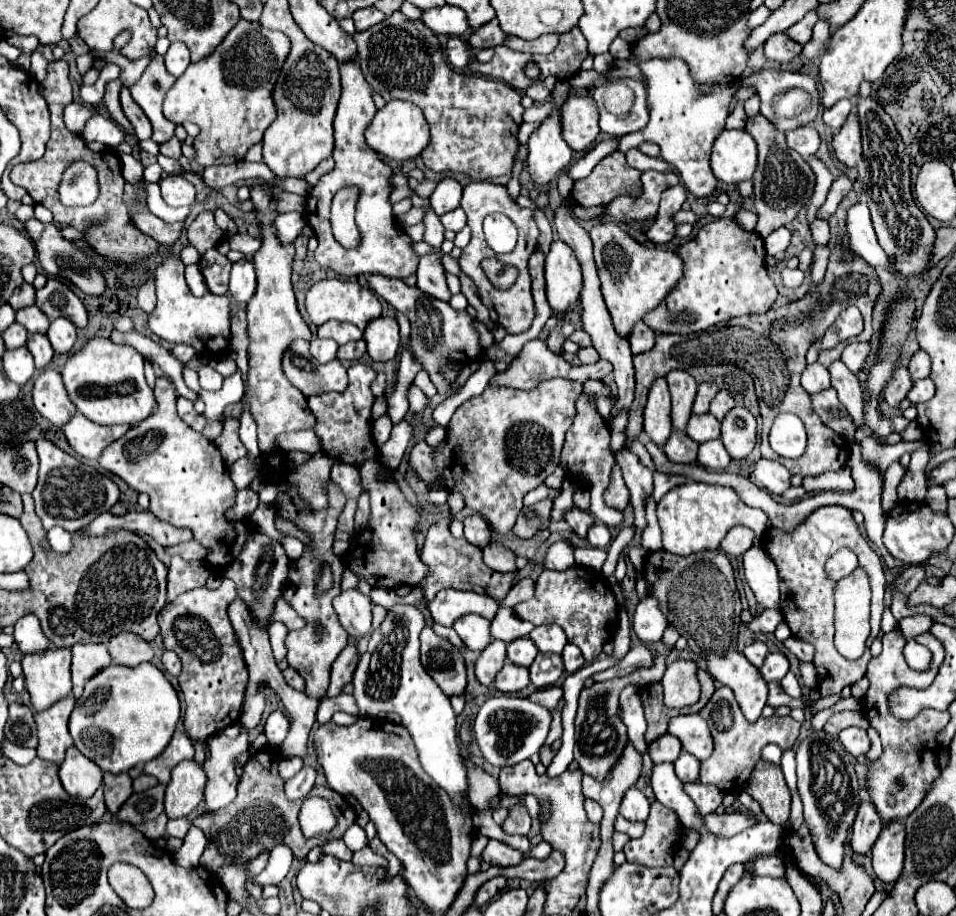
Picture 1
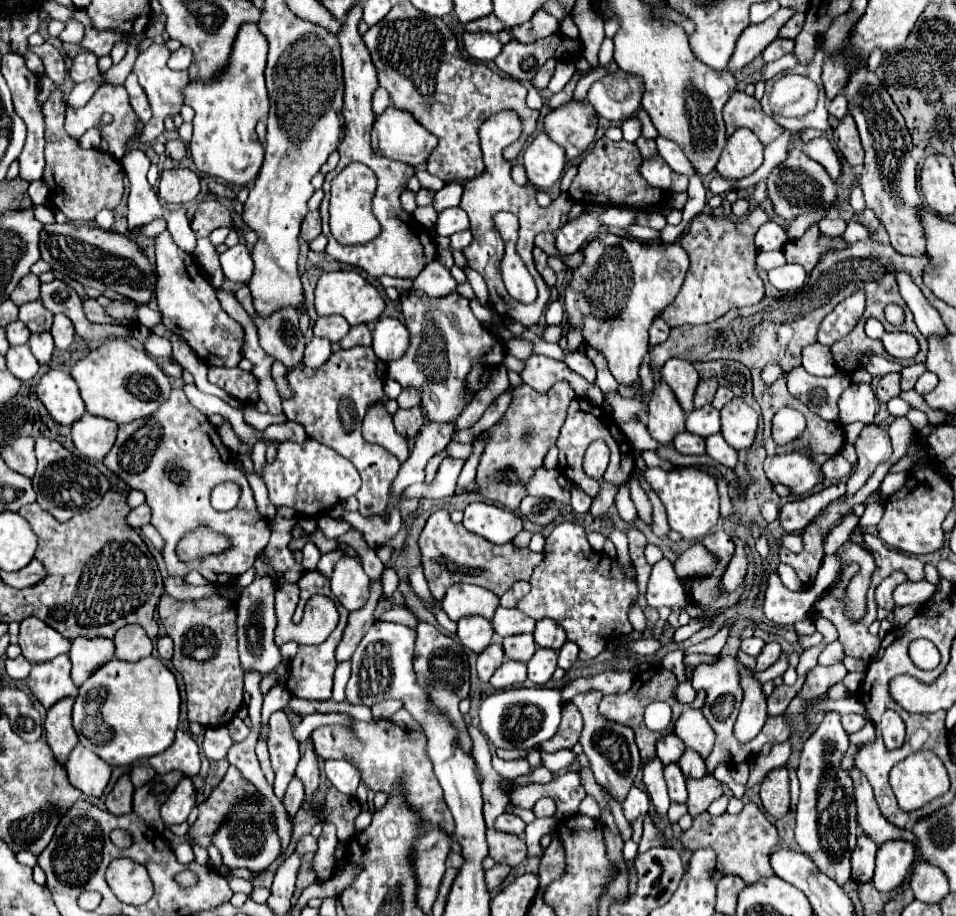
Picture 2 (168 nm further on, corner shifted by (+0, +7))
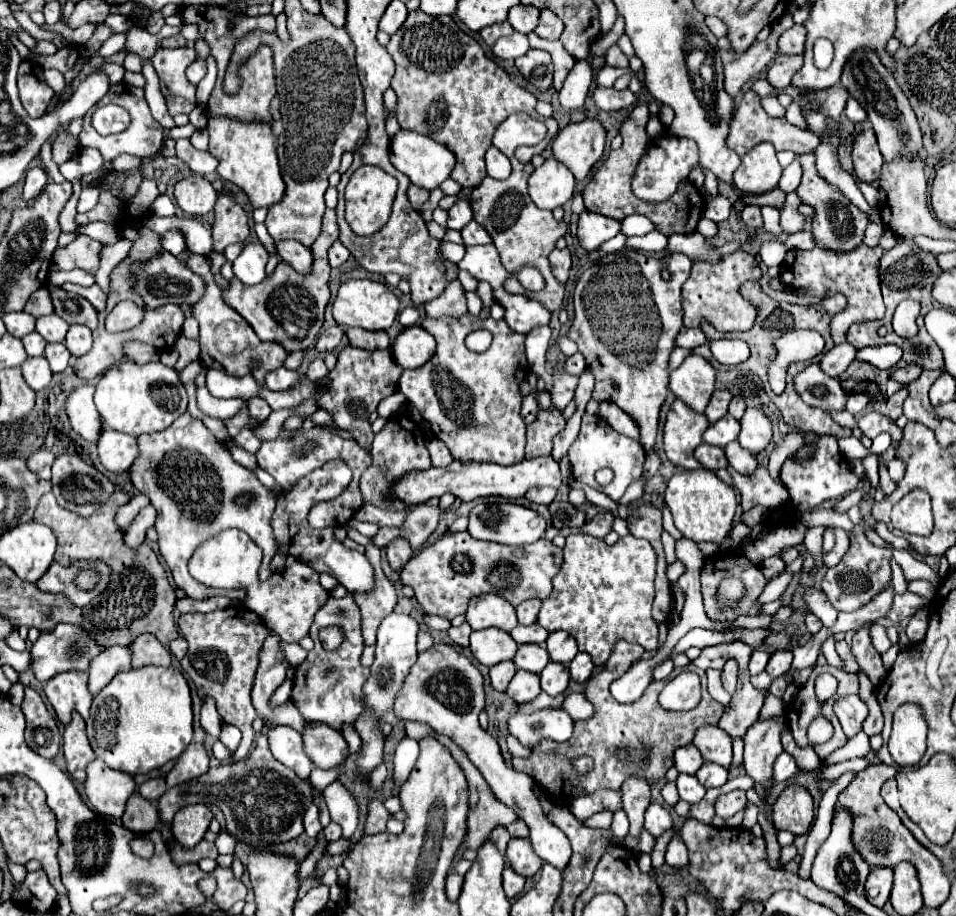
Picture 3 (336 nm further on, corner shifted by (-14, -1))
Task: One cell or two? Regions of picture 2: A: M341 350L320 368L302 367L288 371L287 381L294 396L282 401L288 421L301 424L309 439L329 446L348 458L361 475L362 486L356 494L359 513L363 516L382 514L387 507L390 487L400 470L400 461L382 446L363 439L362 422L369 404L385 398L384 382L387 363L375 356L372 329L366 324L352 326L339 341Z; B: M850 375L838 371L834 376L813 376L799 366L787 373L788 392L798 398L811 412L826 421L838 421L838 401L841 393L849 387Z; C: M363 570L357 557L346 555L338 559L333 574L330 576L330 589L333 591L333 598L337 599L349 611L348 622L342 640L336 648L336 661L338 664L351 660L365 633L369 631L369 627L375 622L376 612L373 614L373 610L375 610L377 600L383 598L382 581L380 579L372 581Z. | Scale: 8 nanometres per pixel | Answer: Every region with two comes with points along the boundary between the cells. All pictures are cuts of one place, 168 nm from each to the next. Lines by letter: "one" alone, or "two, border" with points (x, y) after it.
A: two, border (371, 346), (354, 345), (341, 349)
B: one
C: two, border (372, 581), (365, 604), (349, 613)

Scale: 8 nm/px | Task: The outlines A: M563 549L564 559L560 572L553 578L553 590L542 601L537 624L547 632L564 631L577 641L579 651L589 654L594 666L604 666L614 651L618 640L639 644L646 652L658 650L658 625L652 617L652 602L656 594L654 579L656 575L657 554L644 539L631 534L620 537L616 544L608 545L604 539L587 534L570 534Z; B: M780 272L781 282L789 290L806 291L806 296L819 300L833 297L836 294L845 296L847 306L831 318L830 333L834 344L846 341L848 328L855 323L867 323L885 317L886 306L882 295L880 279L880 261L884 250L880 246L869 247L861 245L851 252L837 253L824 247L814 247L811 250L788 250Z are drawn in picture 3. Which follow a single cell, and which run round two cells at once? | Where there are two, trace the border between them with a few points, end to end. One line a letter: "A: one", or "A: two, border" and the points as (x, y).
A: one
B: one

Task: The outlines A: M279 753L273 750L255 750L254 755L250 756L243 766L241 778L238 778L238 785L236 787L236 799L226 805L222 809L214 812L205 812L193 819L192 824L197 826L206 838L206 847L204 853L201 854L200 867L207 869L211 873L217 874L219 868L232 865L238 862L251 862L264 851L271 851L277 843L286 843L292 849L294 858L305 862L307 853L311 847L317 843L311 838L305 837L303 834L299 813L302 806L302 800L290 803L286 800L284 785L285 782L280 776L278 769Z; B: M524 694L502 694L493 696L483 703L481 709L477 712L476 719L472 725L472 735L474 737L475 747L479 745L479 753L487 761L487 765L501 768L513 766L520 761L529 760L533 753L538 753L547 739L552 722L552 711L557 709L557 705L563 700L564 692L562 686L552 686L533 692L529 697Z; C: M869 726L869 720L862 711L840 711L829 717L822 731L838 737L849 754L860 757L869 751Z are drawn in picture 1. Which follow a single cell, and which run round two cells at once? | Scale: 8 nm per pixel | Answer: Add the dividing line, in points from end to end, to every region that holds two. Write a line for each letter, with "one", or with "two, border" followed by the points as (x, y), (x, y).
A: one
B: two, border (528, 697), (530, 700), (544, 705), (551, 711)
C: two, border (866, 730), (858, 726), (847, 726), (838, 736)

